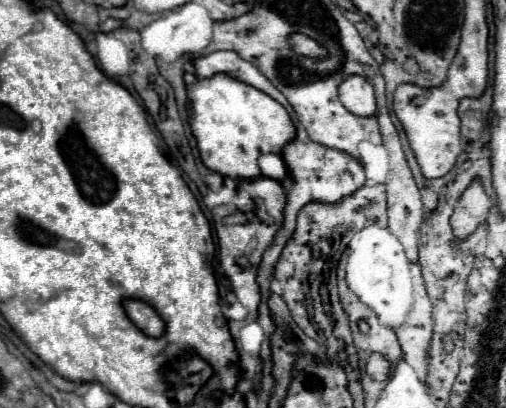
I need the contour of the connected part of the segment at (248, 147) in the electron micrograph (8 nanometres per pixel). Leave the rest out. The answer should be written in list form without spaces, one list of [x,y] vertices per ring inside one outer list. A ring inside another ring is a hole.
[[[218,73],[210,79],[202,79],[194,85],[188,85],[188,99],[190,99],[190,127],[198,141],[198,151],[200,151],[202,163],[210,171],[220,173],[222,177],[246,179],[246,181],[254,181],[254,177],[262,177],[262,171],[258,167],[258,157],[262,153],[280,155],[282,145],[286,145],[286,141],[290,141],[290,137],[294,137],[296,127],[294,127],[288,111],[278,101],[274,101],[266,93],[262,93],[246,83],[232,79],[230,75]]]

